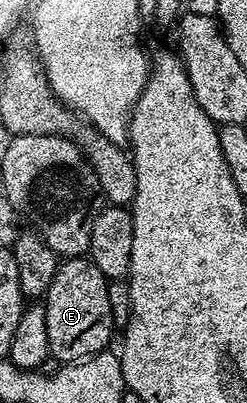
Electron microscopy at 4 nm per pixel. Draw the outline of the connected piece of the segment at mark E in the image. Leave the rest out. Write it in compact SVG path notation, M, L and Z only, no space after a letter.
M69 257L59 262L54 280L46 289L43 296L43 306L47 313L47 341L49 353L58 360L61 365L79 363L97 355L110 346L109 338L115 332L112 319L111 304L107 299L107 291L110 280L87 257Z

